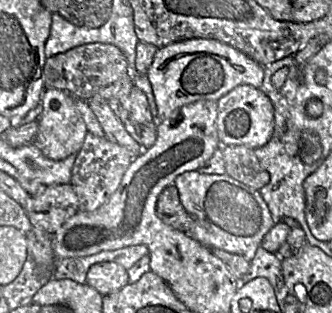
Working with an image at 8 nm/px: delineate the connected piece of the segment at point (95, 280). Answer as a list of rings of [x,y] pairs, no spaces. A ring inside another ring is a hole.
[[[113,261],[93,264],[86,277],[87,285],[103,296],[118,291],[129,283],[128,270]]]

